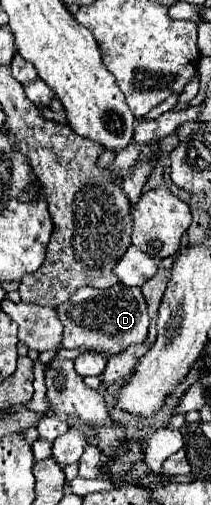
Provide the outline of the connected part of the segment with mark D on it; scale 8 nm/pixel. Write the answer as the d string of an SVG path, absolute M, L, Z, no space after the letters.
M121 283L109 289L81 287L71 295L69 301L61 303L61 307L55 307L55 311L63 323L61 347L65 349L99 347L105 355L115 355L125 347L143 343L147 339L149 315L139 287L125 287Z

